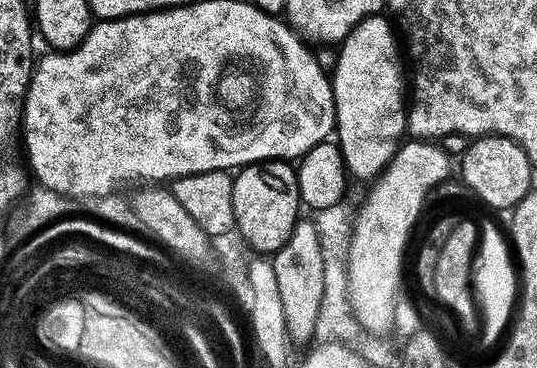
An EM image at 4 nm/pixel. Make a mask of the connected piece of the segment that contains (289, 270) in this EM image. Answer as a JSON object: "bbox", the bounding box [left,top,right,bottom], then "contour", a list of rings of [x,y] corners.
{"bbox":[272,220,324,343],"contour":[[[300,220],[288,244],[273,255],[272,263],[278,278],[278,287],[286,316],[288,335],[296,343],[312,342],[316,335],[318,314],[324,298],[324,256],[317,224]]]}

